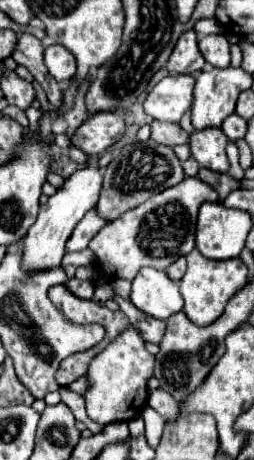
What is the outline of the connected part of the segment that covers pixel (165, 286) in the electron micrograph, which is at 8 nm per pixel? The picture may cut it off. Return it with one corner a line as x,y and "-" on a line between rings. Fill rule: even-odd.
142,268
132,280
130,292
132,304
146,316
166,320
184,306
178,284
172,282
166,272
156,268

